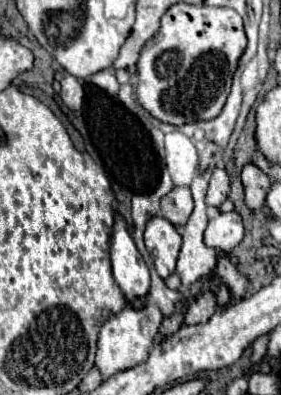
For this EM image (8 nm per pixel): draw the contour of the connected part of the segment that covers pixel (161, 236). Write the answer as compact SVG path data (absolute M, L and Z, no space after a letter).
M160 215L148 219L144 229L144 243L148 253L154 257L154 267L162 279L176 269L176 259L182 247L182 237L176 227Z

